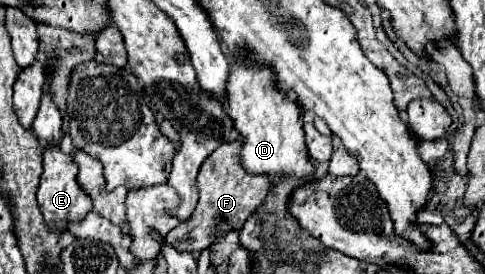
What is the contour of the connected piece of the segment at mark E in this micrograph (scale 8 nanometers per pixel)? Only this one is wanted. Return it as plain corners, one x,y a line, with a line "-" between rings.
46,145
42,151
42,159
44,159
42,161
44,171
38,187
38,207
48,225
52,225
54,229
66,231
68,221
78,221
88,211
92,211
92,199
88,197
88,193
84,193
84,189
80,189
80,183
76,181
78,169
72,155
64,155
58,145

